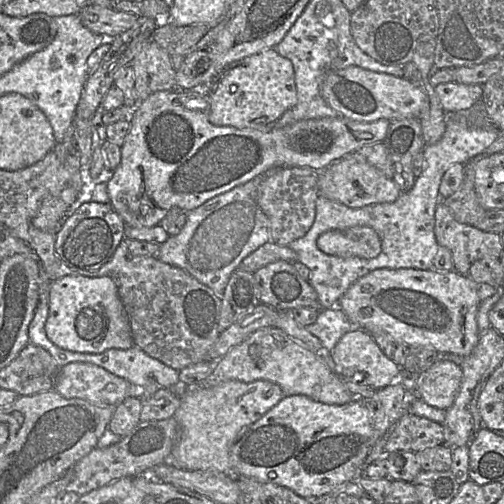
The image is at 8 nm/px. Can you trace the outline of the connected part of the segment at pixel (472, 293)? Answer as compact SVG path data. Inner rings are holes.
M377 269L353 283L336 306L358 328L368 332L383 331L395 343L425 346L438 353L448 352L465 357L471 354L480 337L477 313L481 300L477 294L477 286L467 275L461 275L455 270L439 272L434 269Z

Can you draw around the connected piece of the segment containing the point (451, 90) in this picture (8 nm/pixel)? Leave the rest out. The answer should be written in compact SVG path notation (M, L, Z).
M447 82L437 85L435 93L446 113L465 112L481 101L483 85Z

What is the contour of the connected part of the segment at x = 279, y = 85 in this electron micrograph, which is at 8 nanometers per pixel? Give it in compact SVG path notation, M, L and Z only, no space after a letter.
M275 48L266 49L224 67L205 88L205 94L213 125L271 130L272 123L297 104L294 67Z

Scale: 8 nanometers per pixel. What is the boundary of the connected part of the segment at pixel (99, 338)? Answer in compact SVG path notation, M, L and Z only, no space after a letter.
M68 275L54 281L49 292L49 315L45 324L47 337L56 346L78 353L99 354L108 349L129 349L134 345L128 314L115 282L108 276Z

